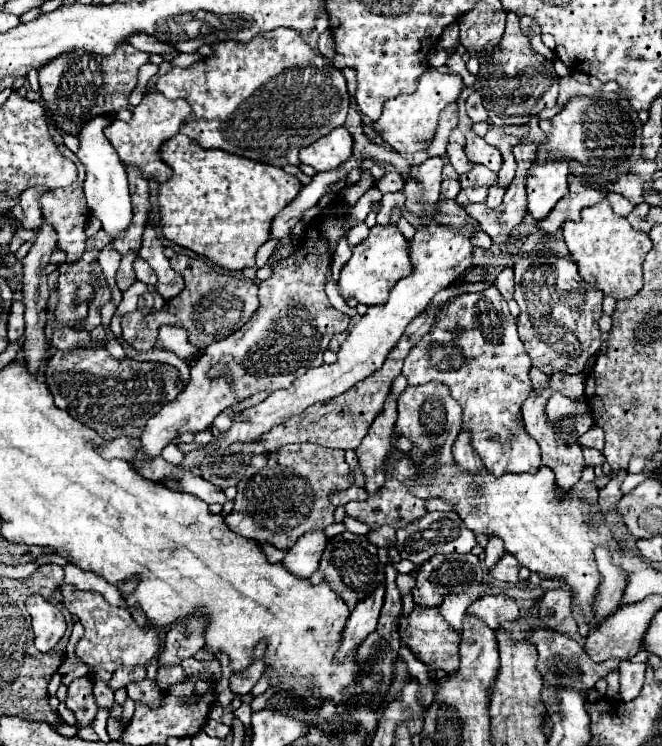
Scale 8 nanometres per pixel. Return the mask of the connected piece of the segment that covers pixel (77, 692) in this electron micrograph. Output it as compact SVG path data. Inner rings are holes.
M86 675L86 677L78 677L74 679L70 685L68 685L68 695L66 695L66 707L74 711L76 715L76 721L78 721L78 727L82 725L88 725L94 721L96 717L96 701L94 701L94 695L92 695L92 679Z

